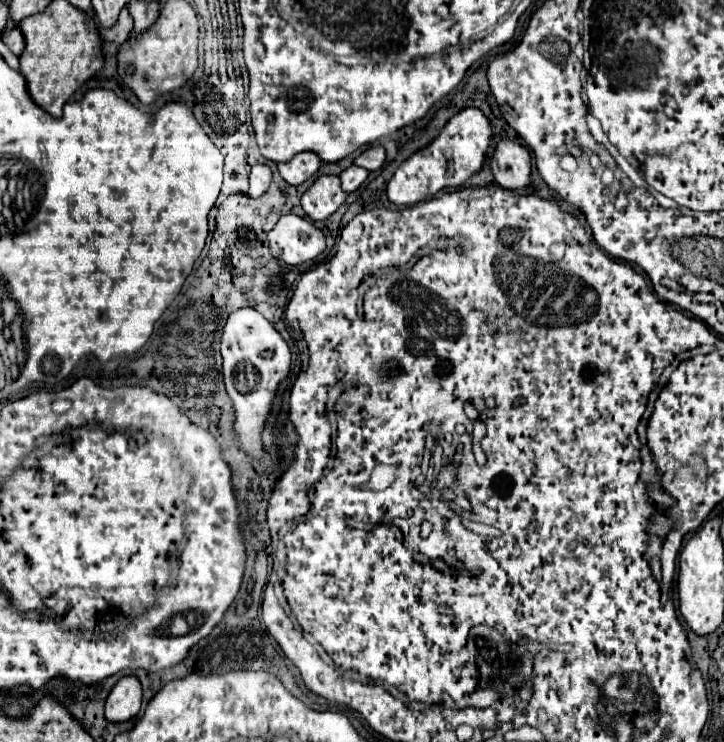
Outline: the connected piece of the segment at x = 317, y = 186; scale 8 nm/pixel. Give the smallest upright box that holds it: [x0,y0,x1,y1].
[301,176,347,220]

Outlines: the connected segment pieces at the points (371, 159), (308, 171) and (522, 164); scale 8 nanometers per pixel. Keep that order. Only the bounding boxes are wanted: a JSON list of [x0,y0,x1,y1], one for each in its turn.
[[355,144,385,170],[277,152,321,186],[491,140,531,192]]

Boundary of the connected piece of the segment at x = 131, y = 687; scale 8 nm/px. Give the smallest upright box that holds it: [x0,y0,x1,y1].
[105,676,141,722]

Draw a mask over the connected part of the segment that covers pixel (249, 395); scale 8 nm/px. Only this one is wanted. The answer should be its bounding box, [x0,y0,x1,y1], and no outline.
[221,308,289,458]

